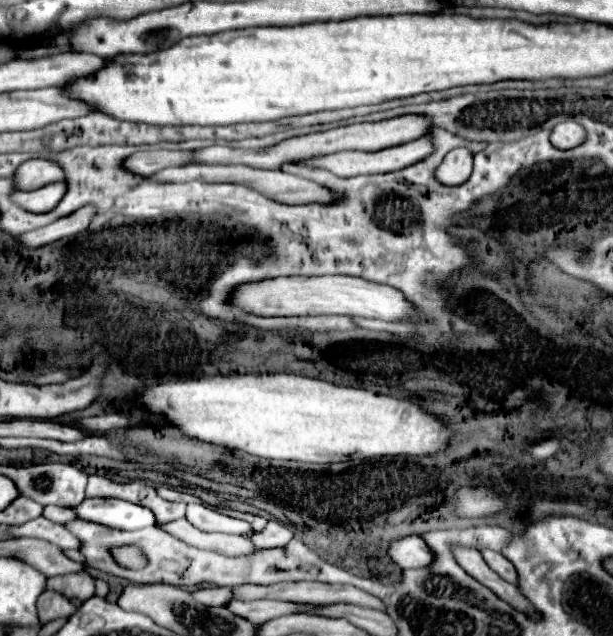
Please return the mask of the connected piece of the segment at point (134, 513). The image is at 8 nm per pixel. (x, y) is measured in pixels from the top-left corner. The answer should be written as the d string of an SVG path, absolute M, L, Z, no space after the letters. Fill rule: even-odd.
M105 497L83 499L83 503L79 503L75 511L79 519L87 519L123 531L135 531L155 525L155 515L151 509L121 499L105 499Z

